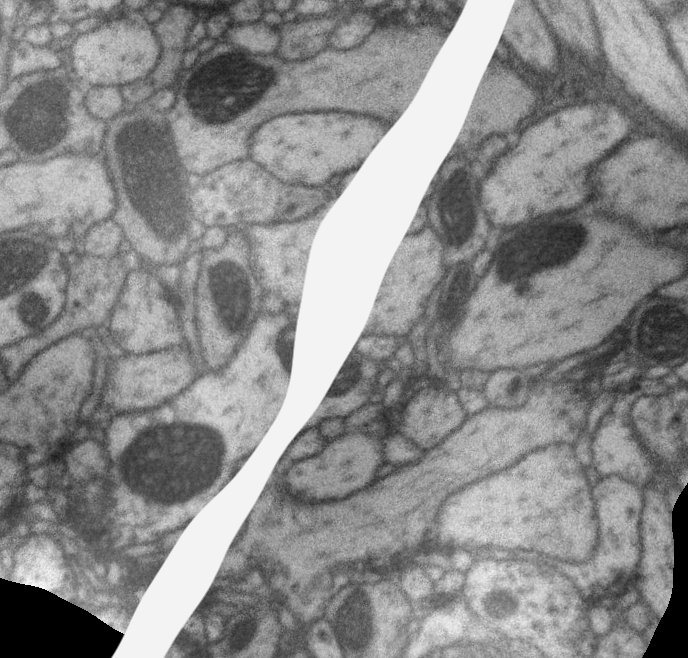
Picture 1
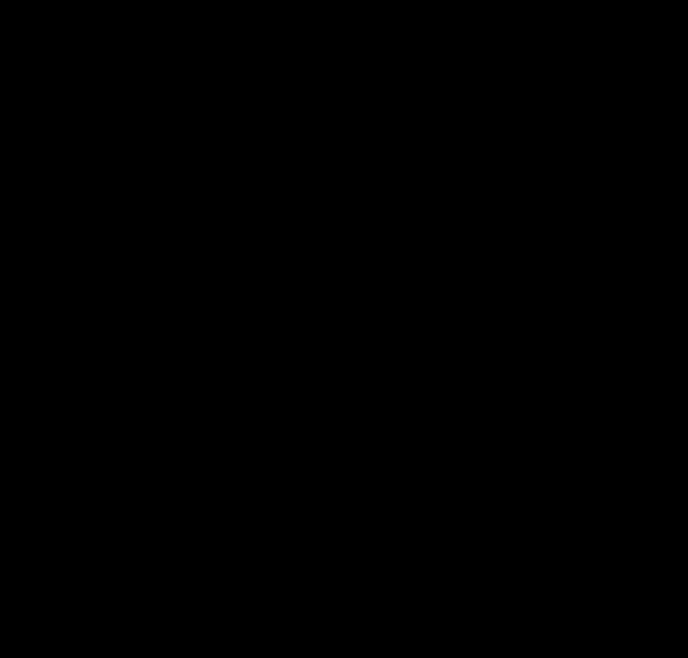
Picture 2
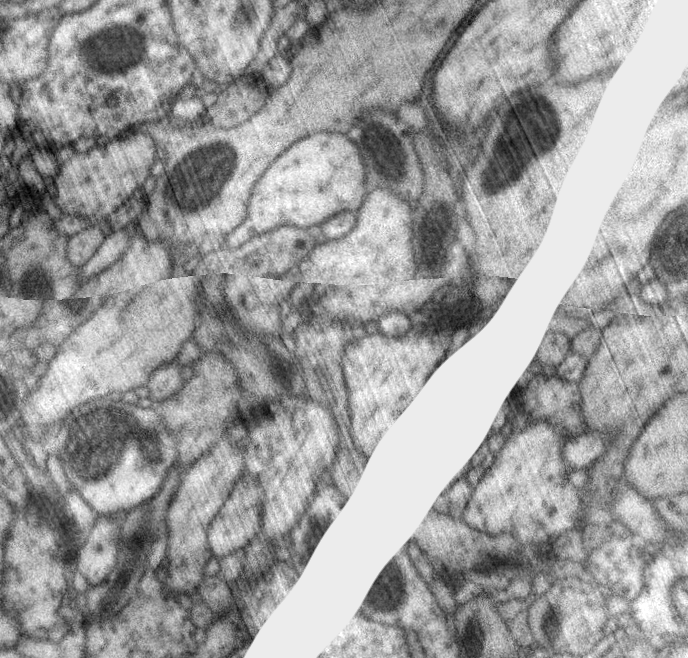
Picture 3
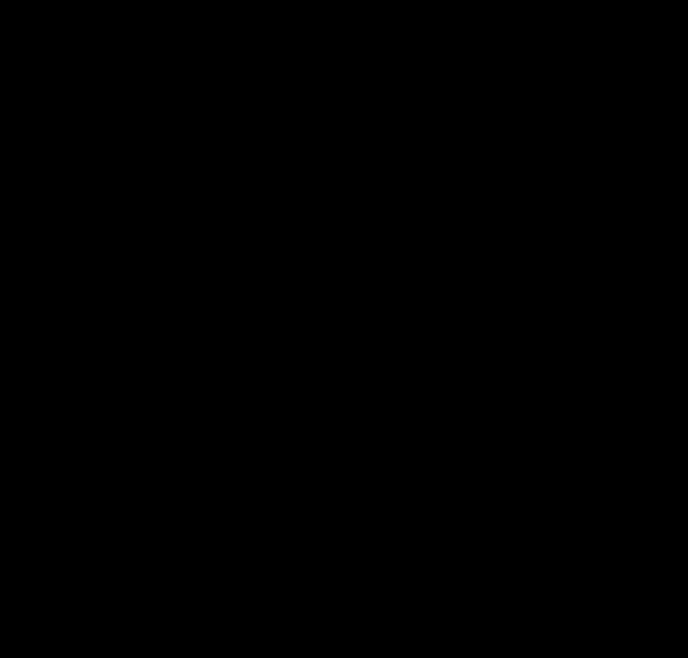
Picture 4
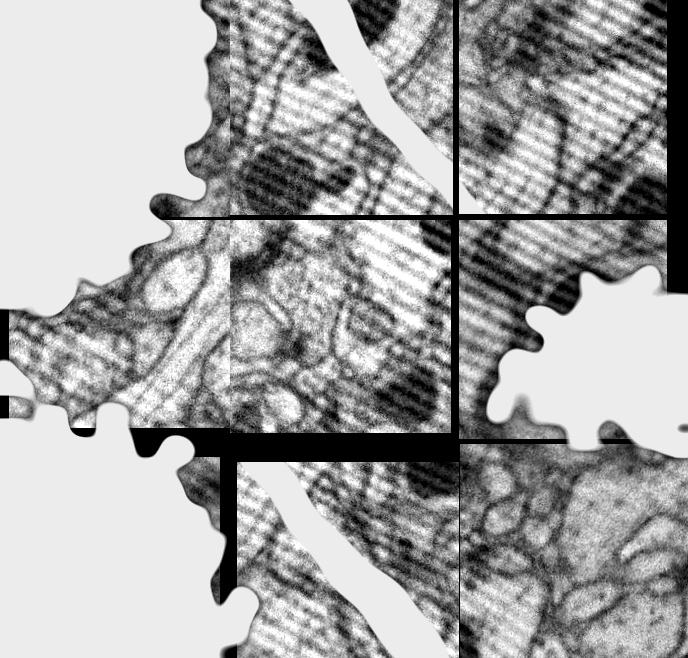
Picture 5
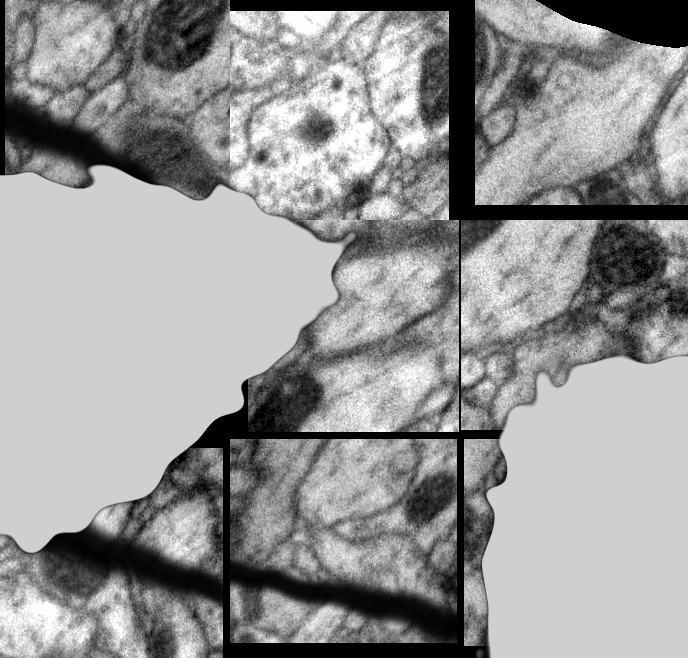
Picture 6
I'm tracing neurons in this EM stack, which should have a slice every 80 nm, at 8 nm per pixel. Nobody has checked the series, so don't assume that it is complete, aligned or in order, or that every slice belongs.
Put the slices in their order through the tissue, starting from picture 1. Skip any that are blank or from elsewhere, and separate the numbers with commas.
1, 6, 3, 5

